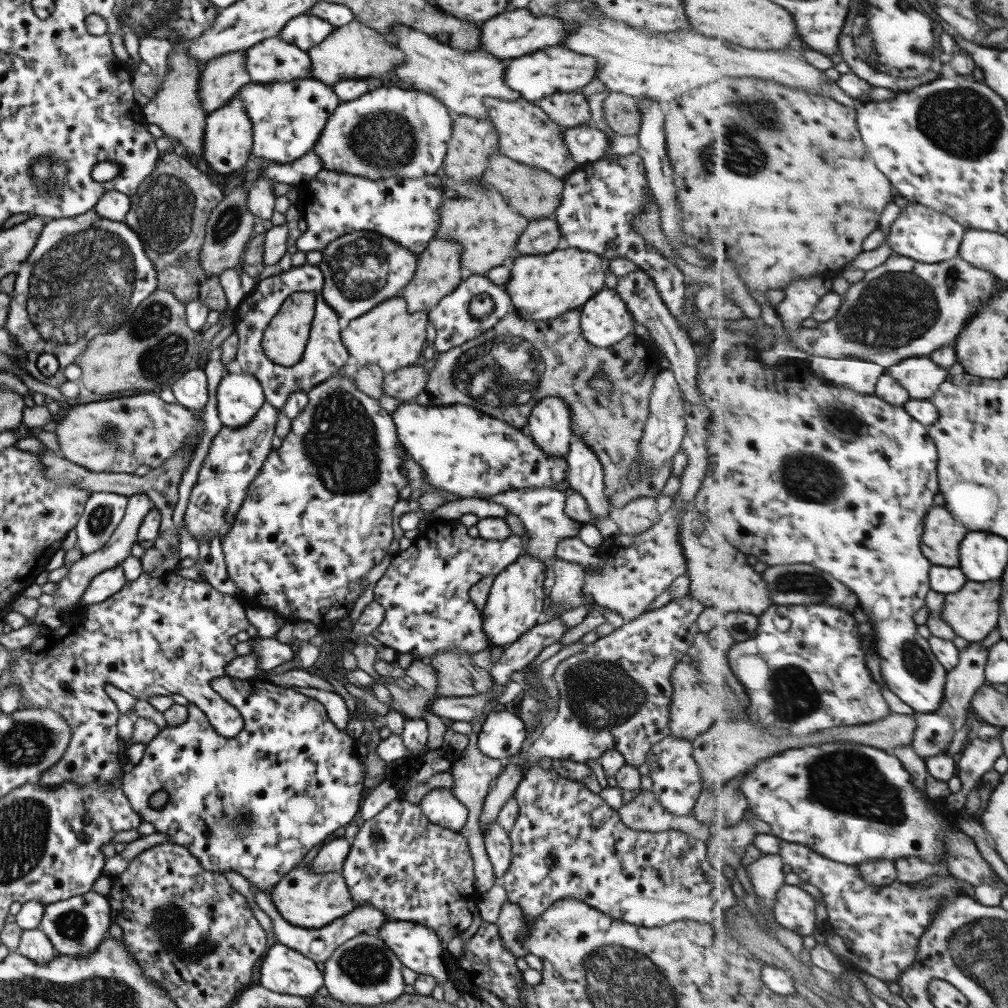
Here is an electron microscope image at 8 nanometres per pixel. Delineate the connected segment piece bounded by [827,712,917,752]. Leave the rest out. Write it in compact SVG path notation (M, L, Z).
M889 714L889 716L873 721L867 726L841 726L827 730L827 742L833 740L851 740L863 742L865 746L892 752L897 746L907 746L913 742L913 734L917 728L917 715Z

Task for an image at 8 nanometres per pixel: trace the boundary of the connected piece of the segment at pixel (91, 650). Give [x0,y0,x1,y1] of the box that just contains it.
[5,571,249,789]

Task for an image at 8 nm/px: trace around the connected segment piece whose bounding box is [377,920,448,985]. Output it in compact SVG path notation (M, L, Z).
M388 920L377 928L377 937L397 956L401 966L406 966L417 974L429 974L436 983L445 984L448 979L445 968L446 944L433 929L411 921Z

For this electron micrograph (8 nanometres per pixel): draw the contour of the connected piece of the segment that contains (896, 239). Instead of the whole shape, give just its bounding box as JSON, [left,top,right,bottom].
[887,202,968,264]

